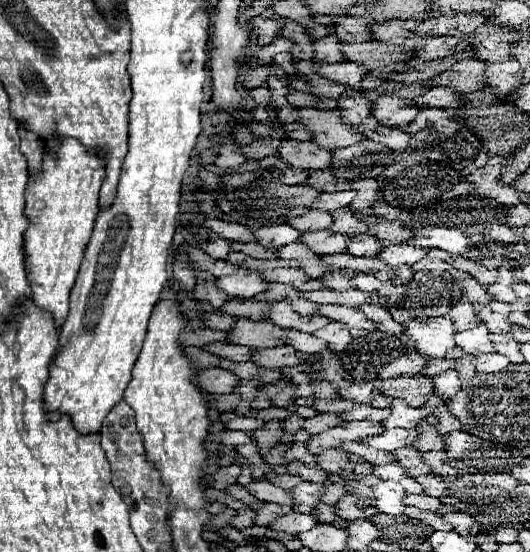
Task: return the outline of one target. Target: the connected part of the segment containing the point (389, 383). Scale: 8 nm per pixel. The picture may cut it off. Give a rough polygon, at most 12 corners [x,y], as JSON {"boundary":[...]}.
{"boundary":[[427,375],[393,377],[377,389],[393,399],[421,407],[433,395]]}

